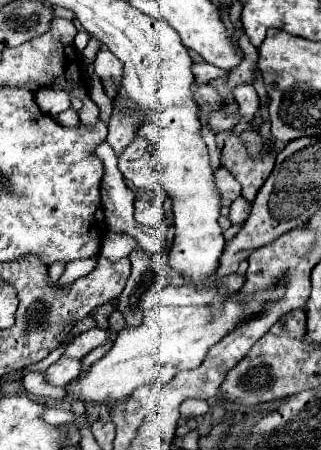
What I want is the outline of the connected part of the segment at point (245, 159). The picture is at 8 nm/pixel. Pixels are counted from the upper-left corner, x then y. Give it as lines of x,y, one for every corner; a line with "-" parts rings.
232,131
228,135
228,139
226,139
226,143
224,143
224,149
222,149
222,155
220,155
220,163
242,185
242,197
252,203
256,193
258,193
258,189
264,185
264,181
272,173
276,155
278,155
278,149
268,151
264,147
264,151
258,157
252,157
248,153
248,149
246,149
246,143
240,139
240,135
236,135

